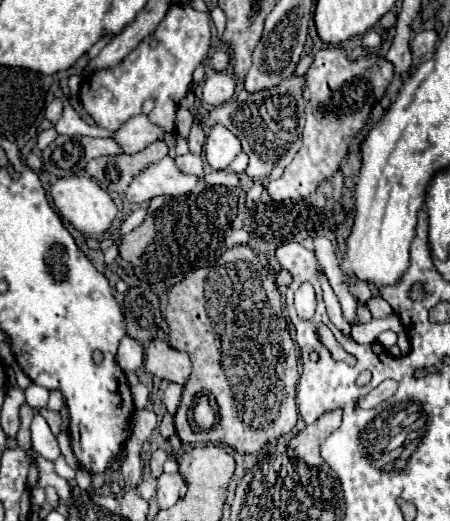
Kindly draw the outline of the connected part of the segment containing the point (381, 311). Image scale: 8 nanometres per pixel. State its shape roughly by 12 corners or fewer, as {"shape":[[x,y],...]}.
{"shape":[[373,296],[365,306],[373,318],[385,318],[391,314],[391,306],[381,298]]}

